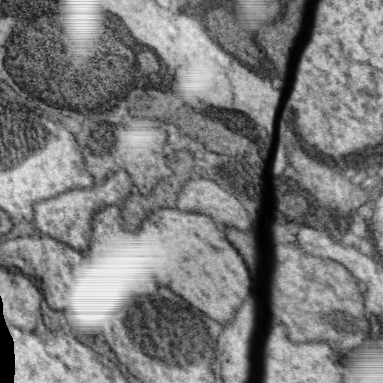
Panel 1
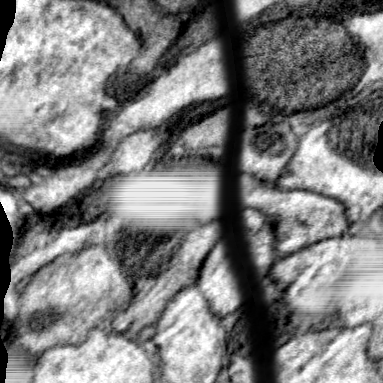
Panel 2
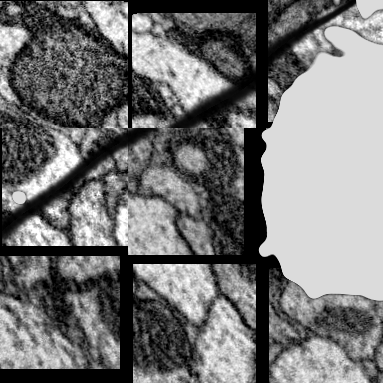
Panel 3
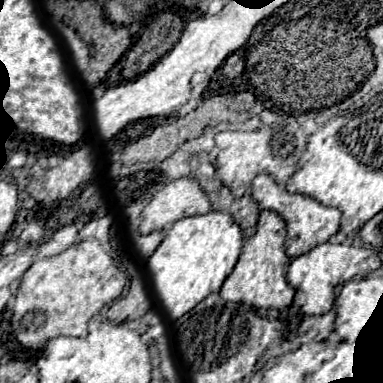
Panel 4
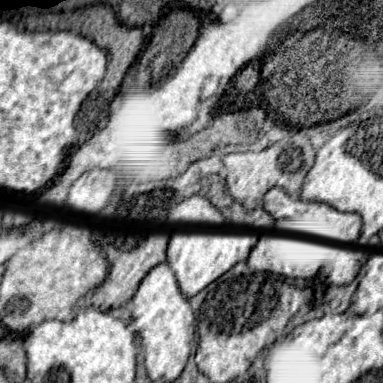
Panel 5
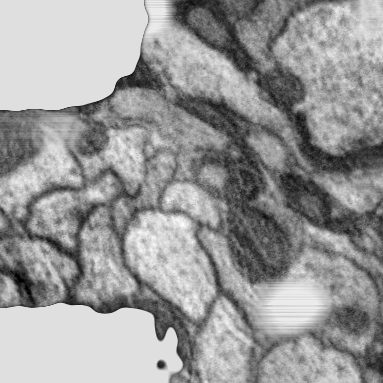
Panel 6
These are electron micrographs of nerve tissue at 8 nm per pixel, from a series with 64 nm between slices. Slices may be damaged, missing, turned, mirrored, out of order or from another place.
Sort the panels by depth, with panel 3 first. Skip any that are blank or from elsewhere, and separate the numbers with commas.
3, 6, 2, 1, 4, 5

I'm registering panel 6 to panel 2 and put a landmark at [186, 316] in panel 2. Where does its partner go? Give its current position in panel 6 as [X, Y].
[227, 320]

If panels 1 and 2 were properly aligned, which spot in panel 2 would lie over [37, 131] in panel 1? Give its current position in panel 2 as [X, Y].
[338, 132]

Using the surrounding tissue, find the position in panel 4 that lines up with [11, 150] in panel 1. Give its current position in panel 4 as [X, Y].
[370, 153]

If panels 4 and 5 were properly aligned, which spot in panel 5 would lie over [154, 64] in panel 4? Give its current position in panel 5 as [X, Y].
[167, 67]

